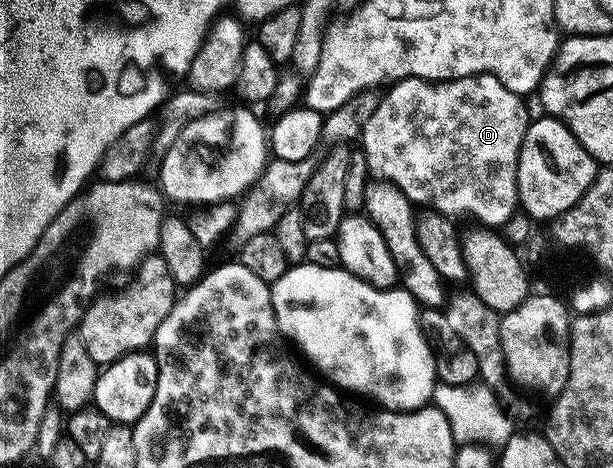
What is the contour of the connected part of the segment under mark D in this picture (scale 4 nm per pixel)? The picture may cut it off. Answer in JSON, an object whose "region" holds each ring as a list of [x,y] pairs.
{"region":[[[482,72],[476,76],[466,76],[456,80],[441,80],[432,82],[430,80],[401,80],[386,89],[378,101],[376,110],[372,117],[363,124],[363,135],[361,137],[361,151],[367,159],[368,173],[376,181],[386,182],[399,188],[405,198],[411,200],[412,205],[420,206],[424,204],[424,209],[434,210],[441,216],[456,218],[455,216],[472,216],[475,220],[480,220],[480,225],[488,229],[495,230],[507,223],[515,215],[520,207],[519,191],[517,190],[517,162],[521,154],[521,142],[525,138],[525,130],[529,123],[527,108],[524,97],[517,95],[513,90],[506,88],[495,76],[490,76]]]}

